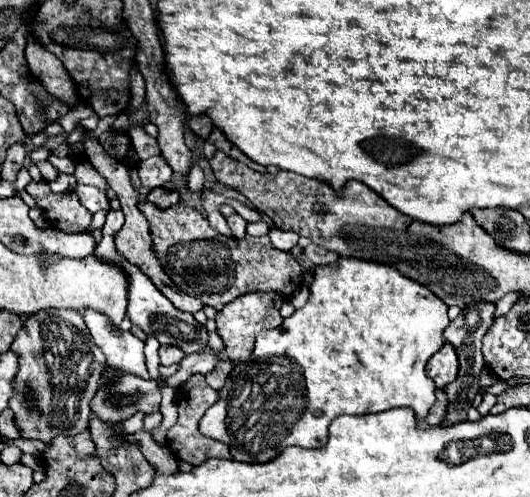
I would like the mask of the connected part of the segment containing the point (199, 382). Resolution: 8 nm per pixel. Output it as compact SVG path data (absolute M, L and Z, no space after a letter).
M193 375L185 381L185 385L179 387L177 391L177 407L179 407L179 419L177 423L167 431L167 445L169 445L169 451L177 457L177 459L183 459L187 463L193 463L193 465L199 465L203 463L205 459L211 459L211 457L221 457L221 459L229 459L229 449L225 443L219 443L219 441L213 441L205 435L199 433L199 419L205 415L205 409L209 409L215 401L219 399L219 391L211 389L207 383L205 383L205 377L203 375Z

